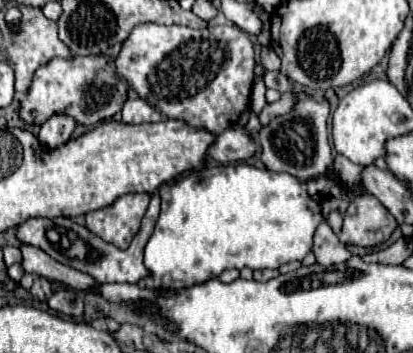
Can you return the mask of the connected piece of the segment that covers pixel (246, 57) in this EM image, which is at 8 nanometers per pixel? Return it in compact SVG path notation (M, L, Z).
M140 23L130 31L116 55L116 71L130 83L140 99L146 99L168 119L180 119L194 129L206 129L220 135L226 127L238 123L240 115L250 109L250 93L254 81L254 47L248 35L236 25L210 25L202 31L180 25Z

